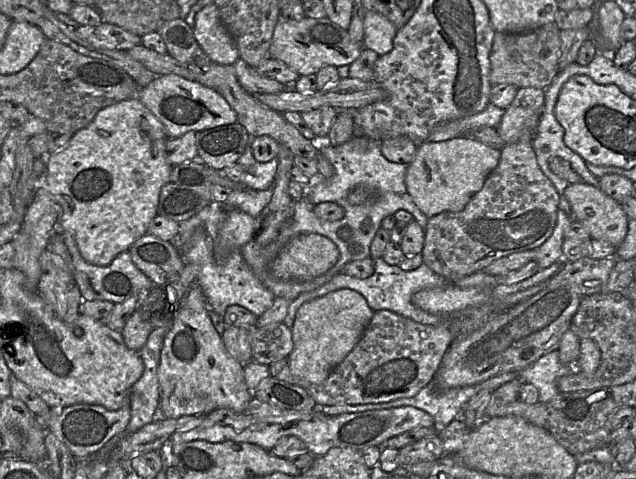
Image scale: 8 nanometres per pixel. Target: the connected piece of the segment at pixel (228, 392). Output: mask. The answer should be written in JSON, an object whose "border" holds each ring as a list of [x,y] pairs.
{"border":[[[197,282],[190,287],[187,295],[182,299],[179,311],[174,314],[172,327],[164,338],[158,379],[160,407],[155,414],[155,421],[207,414],[221,408],[242,412],[253,399],[253,392],[250,391],[245,381],[244,366],[228,353],[222,336],[213,326],[209,316],[208,301]]]}

